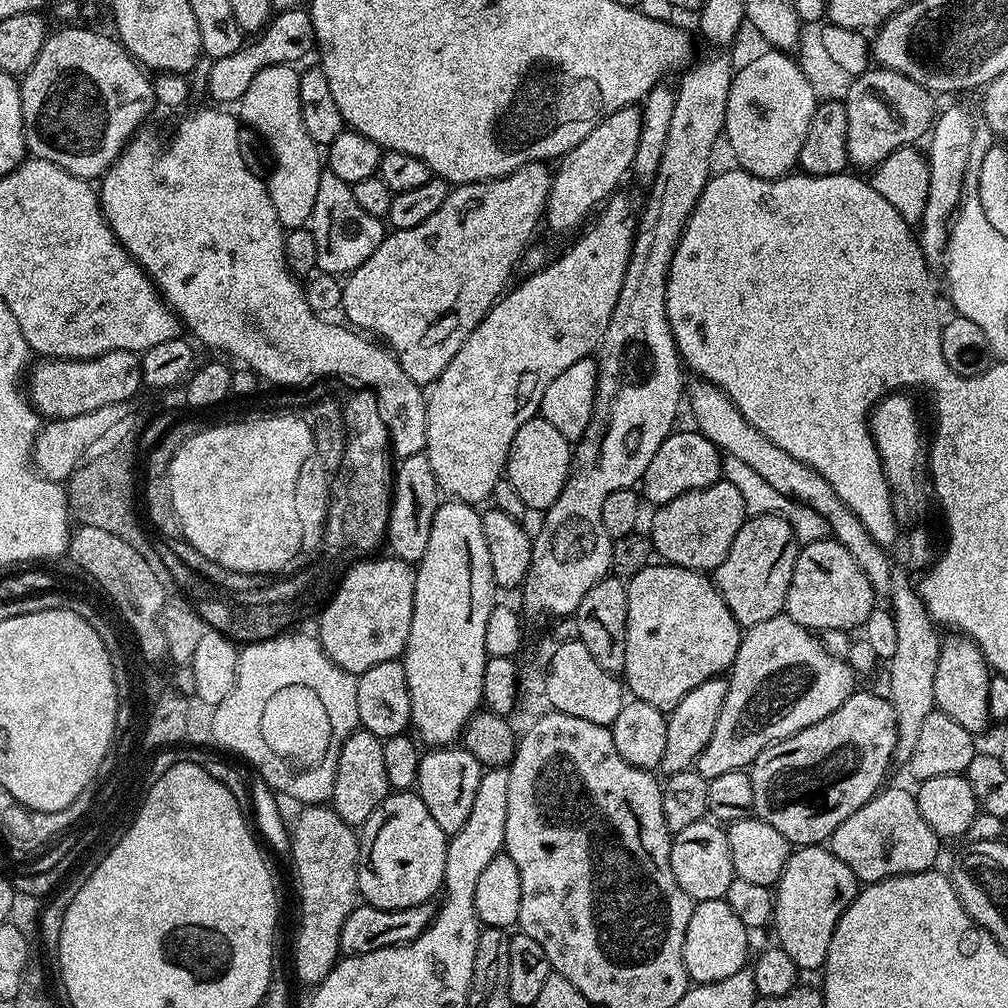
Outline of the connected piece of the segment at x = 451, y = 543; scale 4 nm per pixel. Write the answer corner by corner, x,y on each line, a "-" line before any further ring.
453,499
441,503
430,526
426,554
415,569
412,625
402,663
412,707
410,724
428,746
455,745
484,698
484,639
486,618
494,607
494,585
480,518
473,505

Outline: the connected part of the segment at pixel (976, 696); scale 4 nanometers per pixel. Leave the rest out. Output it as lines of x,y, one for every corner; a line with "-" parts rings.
952,634
941,643
938,654
938,670
934,670
934,698
936,708
944,712
962,730
979,734
990,725
988,699
993,673
990,671
982,650
969,636

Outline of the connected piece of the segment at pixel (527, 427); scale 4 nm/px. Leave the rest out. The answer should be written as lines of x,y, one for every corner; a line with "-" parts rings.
539,418
527,420
525,424
518,426
518,434
514,434
514,442
510,442
506,478
510,486
518,490
522,502
526,502
530,510
546,510
566,486
573,455
573,445
562,438
562,434
558,434
557,428
550,426
550,422

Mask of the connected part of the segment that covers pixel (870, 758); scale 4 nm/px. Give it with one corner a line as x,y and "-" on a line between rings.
857,690
852,693
850,698
846,698
846,702
842,702
842,706
838,706
838,710
834,710
826,718
822,718
822,722
814,722
814,726
806,726
806,730
802,730
798,734
788,736
785,740
777,740
776,743
764,748
756,755
756,759
750,765
750,775
752,778
752,789
754,790
754,798
752,799
751,811
754,813
755,819
766,822
770,826
774,826
774,830
778,830
778,834
782,834
782,838
788,840
792,846
820,846
825,842
831,841
834,830
842,822
846,822
846,818
850,818
850,814
854,814
854,810
867,802
870,797
875,796
881,791
882,785
885,783
884,775
888,772
888,767
894,764
896,755
896,712
892,708
891,699
876,696
873,692
867,690

